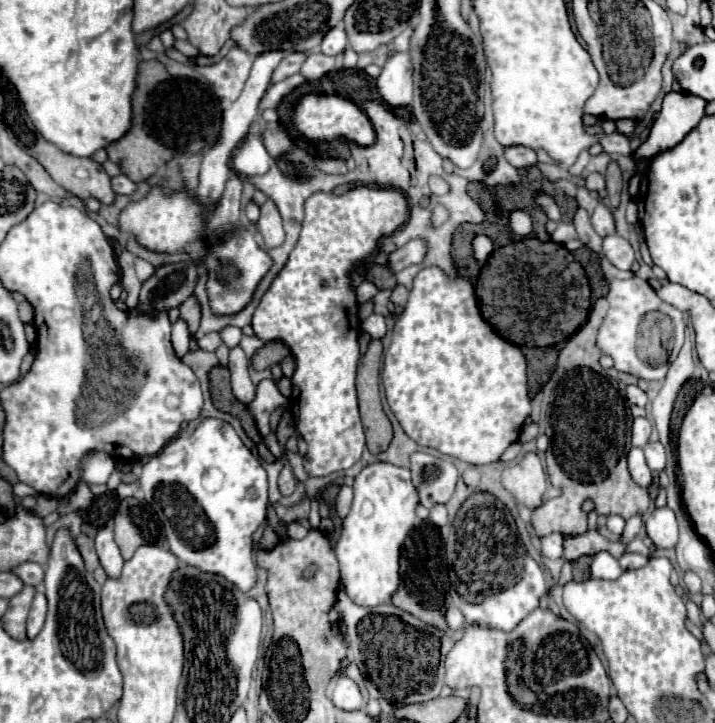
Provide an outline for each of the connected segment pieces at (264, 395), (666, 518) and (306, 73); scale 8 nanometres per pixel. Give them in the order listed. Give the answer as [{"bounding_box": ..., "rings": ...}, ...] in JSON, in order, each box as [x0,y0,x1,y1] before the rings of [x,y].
[{"bounding_box":[247,380,287,436],"rings":[[[263,380],[257,386],[257,396],[251,404],[247,404],[249,412],[253,414],[261,436],[267,436],[271,432],[269,428],[269,416],[277,406],[287,406],[287,398],[279,392],[277,384],[273,380]]]},{"bounding_box":[645,508,677,548],"rings":[[[657,508],[647,518],[645,528],[657,548],[673,548],[677,544],[677,520],[671,508]]]},{"bounding_box":[299,54,335,82],"rings":[[[309,54],[307,60],[303,62],[299,74],[307,82],[313,82],[313,80],[319,80],[321,76],[325,76],[325,74],[329,74],[333,70],[335,70],[335,58],[325,56],[325,54]]]}]

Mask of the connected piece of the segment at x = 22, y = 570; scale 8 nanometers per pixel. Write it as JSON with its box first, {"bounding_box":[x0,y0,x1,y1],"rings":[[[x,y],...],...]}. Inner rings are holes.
{"bounding_box":[11,562,43,586],"rings":[[[23,562],[19,566],[15,566],[11,570],[15,576],[19,576],[25,584],[31,584],[31,586],[39,586],[43,582],[43,566],[41,564],[33,564],[33,562]]]}

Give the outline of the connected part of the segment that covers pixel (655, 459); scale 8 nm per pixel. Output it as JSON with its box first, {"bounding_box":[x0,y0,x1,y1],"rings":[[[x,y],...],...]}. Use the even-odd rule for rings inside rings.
{"bounding_box":[643,442,665,472],"rings":[[[649,442],[643,448],[643,452],[645,452],[645,460],[647,460],[651,470],[661,472],[665,468],[665,450],[663,450],[661,442]]]}

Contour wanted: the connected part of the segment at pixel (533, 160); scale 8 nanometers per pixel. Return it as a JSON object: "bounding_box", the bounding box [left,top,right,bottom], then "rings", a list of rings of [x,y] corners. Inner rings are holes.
{"bounding_box":[505,146,537,168],"rings":[[[523,146],[505,148],[505,158],[515,168],[529,168],[529,166],[535,166],[537,164],[537,154],[531,148],[523,148]]]}

